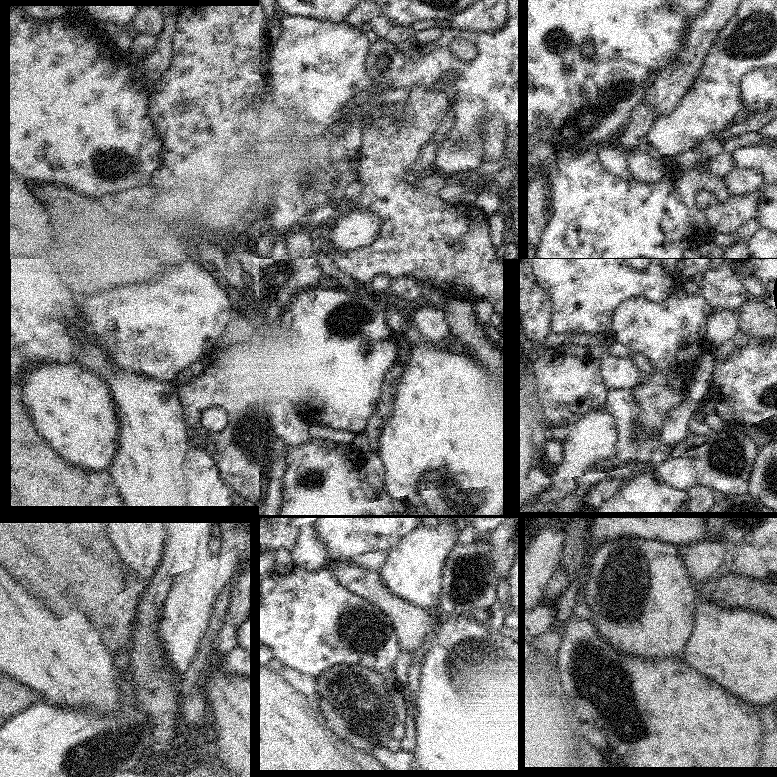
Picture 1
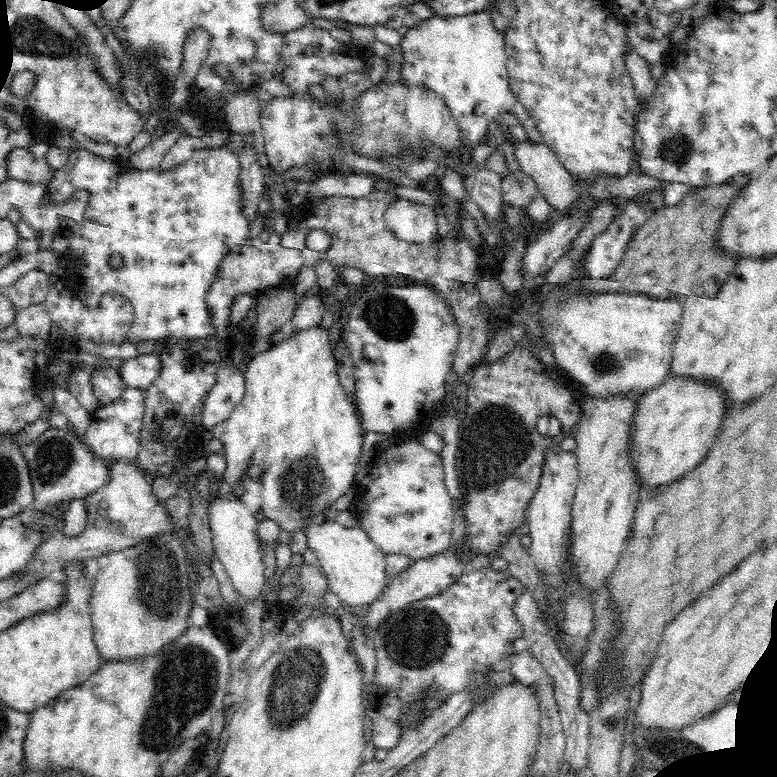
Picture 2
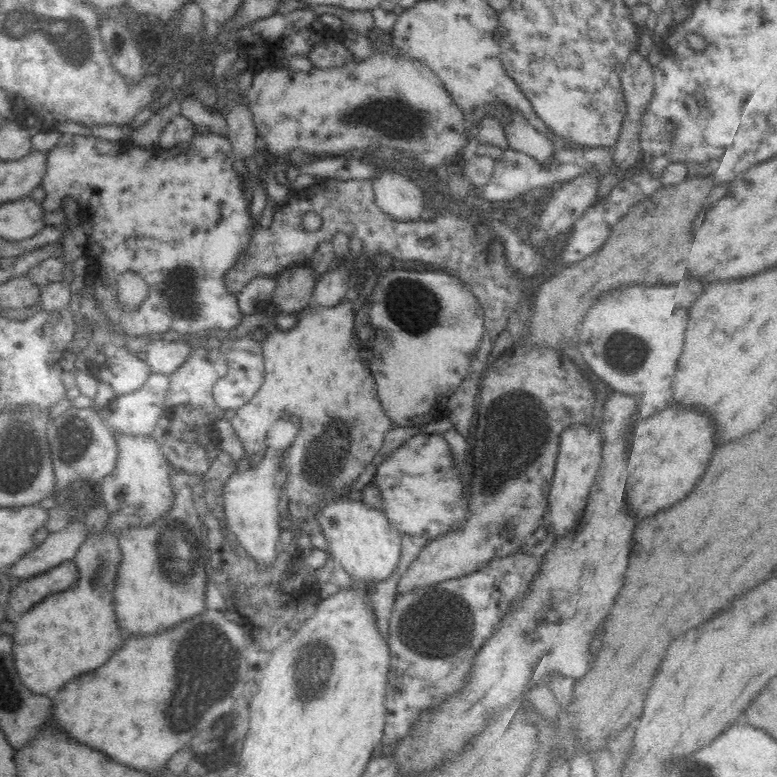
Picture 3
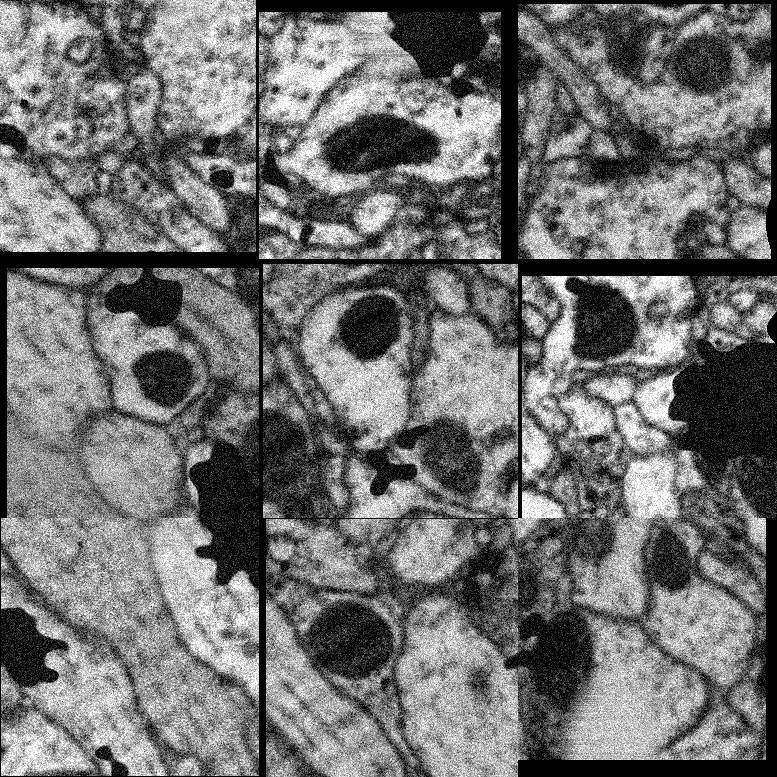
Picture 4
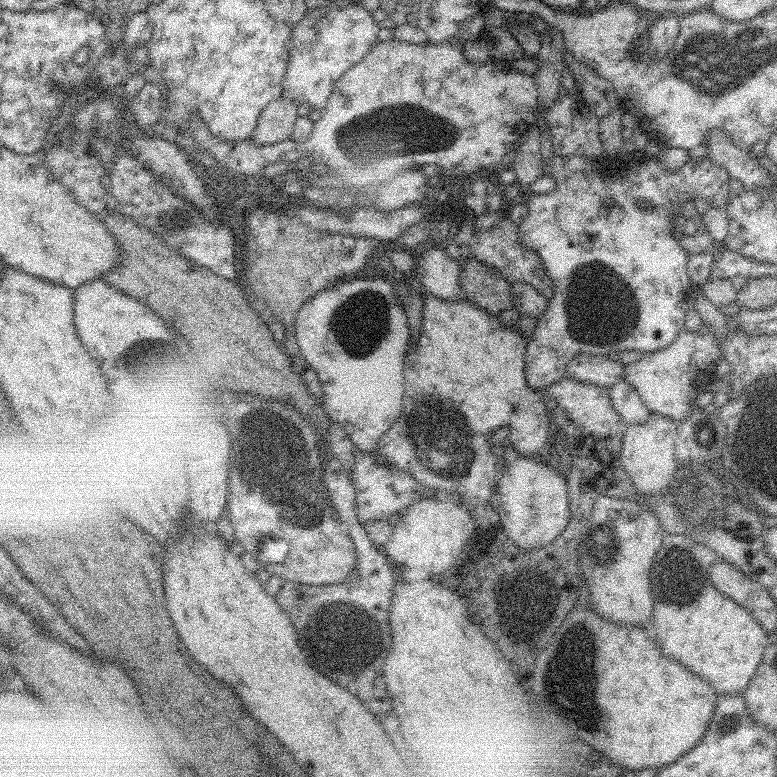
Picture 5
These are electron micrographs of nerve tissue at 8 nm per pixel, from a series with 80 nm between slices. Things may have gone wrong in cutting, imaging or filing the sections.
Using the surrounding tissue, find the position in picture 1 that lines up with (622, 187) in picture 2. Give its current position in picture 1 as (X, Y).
(164, 195)

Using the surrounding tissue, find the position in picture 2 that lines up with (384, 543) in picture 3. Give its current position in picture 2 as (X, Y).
(365, 556)

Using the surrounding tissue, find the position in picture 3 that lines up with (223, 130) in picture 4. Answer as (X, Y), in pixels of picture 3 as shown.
(556, 122)

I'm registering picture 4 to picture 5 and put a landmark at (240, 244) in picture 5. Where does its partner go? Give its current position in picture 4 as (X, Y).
(237, 237)

